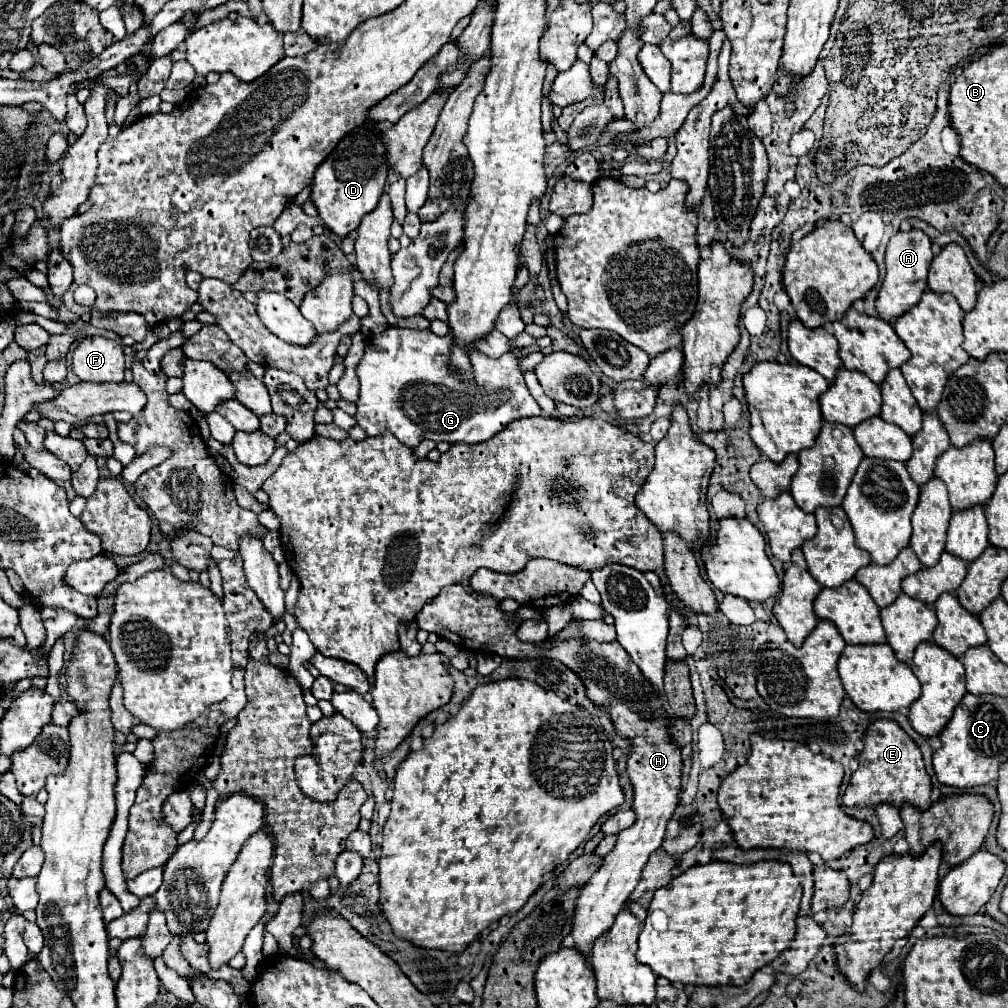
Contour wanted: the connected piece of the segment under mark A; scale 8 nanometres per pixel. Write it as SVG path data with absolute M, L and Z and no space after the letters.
M909 230L909 232L897 232L885 252L885 280L881 284L875 308L877 316L889 324L897 320L901 314L905 314L911 306L919 302L923 292L927 290L927 270L933 260L931 252L931 240L921 230Z

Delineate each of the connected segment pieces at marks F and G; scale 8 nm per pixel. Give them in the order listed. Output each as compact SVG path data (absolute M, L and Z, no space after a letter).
M103 336L83 338L73 350L73 372L85 382L121 382L125 354L121 344Z
M387 328L383 334L373 336L357 364L361 382L355 414L357 424L369 436L389 430L405 446L415 448L425 438L449 444L487 442L509 422L541 414L537 400L527 390L519 366L521 358L541 350L537 344L531 344L517 354L507 352L499 358L469 350L473 366L473 378L469 382L463 382L449 368L453 344L453 334L439 338L431 330Z

